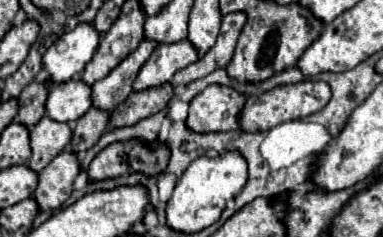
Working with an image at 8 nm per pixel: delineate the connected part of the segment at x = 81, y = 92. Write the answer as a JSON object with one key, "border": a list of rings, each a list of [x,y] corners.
{"border":[[[74,78],[50,90],[46,112],[52,120],[76,122],[82,114],[88,112],[90,106],[92,106],[92,86],[88,86],[82,78]]]}

